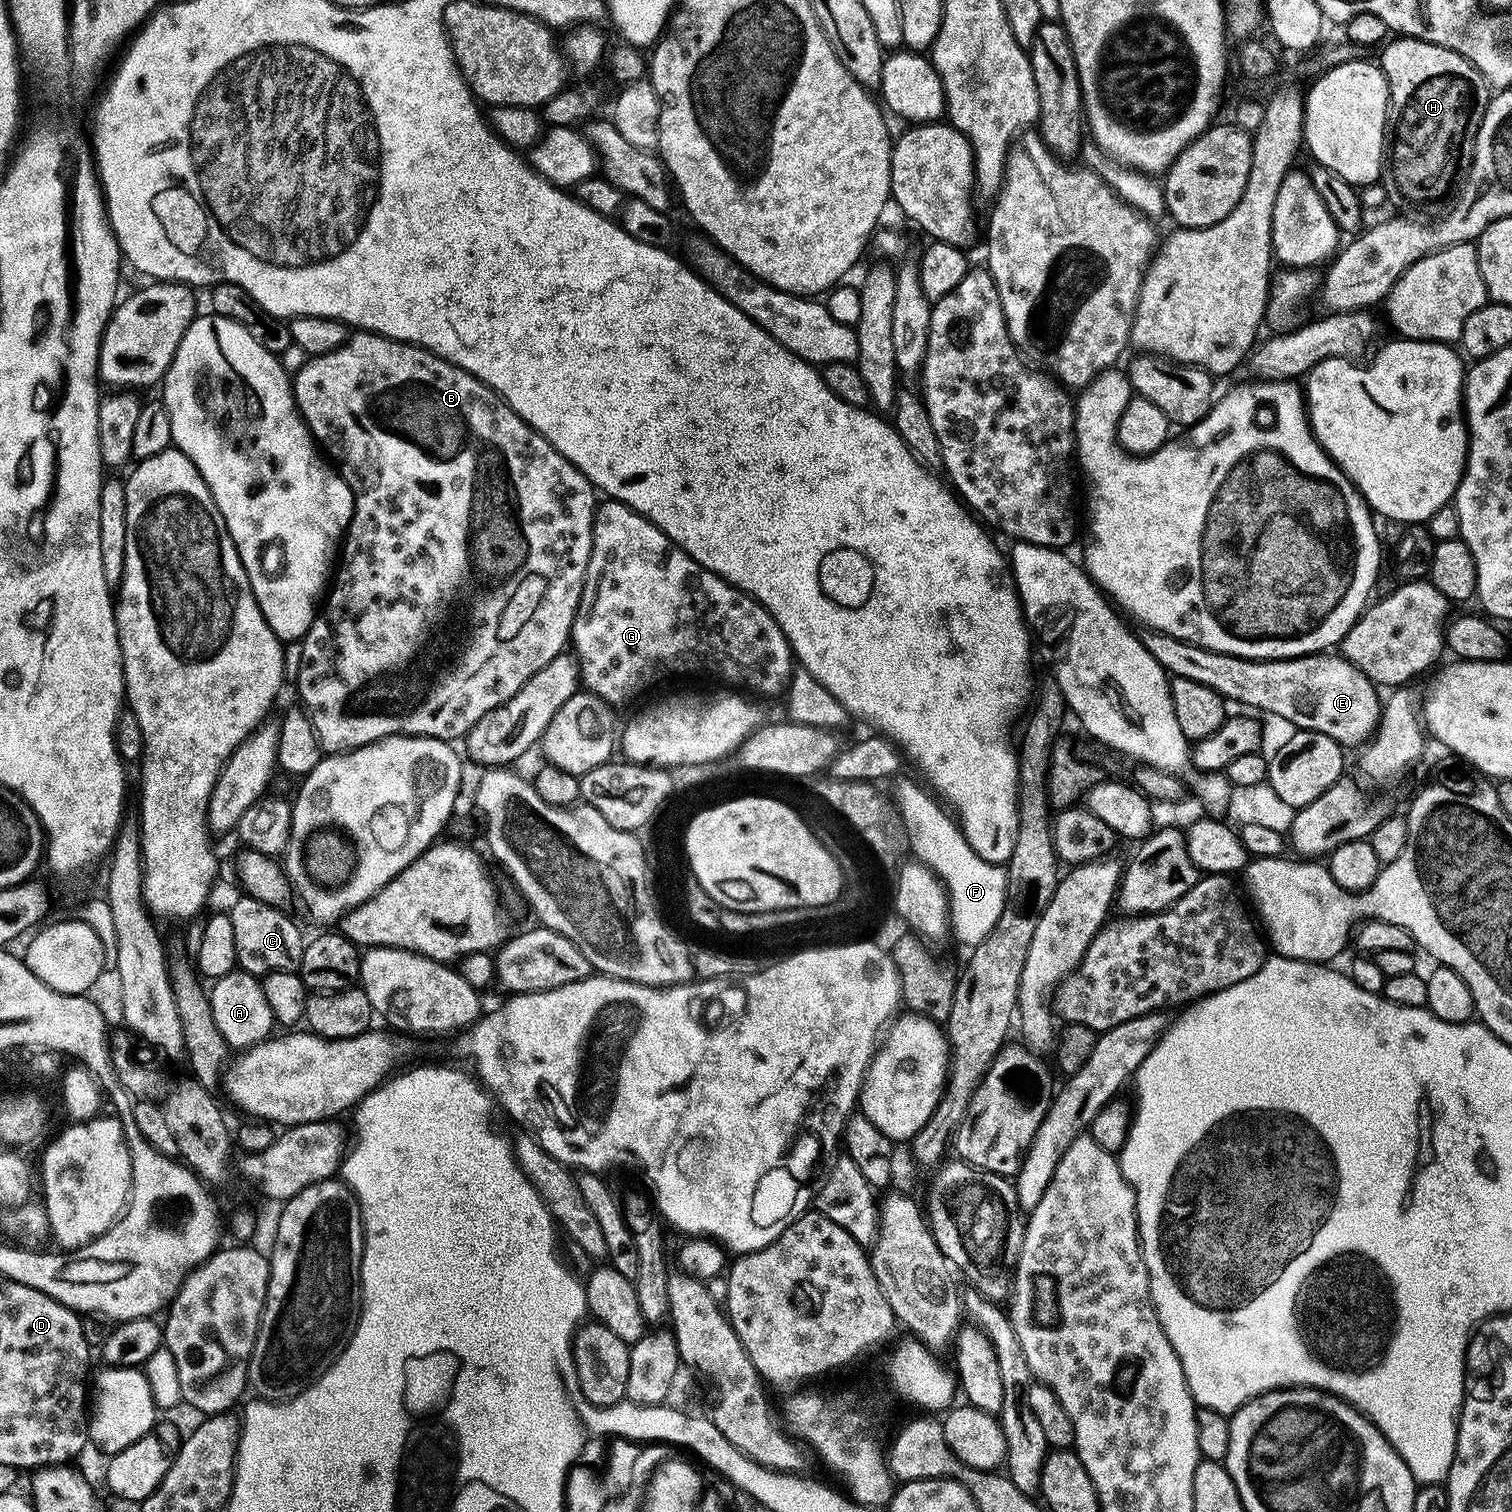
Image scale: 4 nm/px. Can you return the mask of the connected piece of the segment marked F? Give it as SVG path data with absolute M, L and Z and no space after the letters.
M897 775L891 781L893 784L890 796L904 820L908 848L916 855L913 857L919 863L927 864L932 873L944 883L948 892L951 935L957 936L968 946L978 945L994 930L995 923L1002 914L1004 900L1007 898L1006 871L1001 865L983 860L968 845L963 827L941 807L937 797L919 779L911 780L904 775Z

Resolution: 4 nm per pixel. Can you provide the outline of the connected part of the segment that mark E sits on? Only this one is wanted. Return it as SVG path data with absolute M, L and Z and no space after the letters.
M1144 630L1139 633L1140 641L1154 654L1154 658L1164 668L1164 671L1173 677L1181 676L1190 678L1190 682L1198 682L1210 690L1214 690L1225 701L1237 700L1245 704L1245 709L1261 708L1264 712L1273 712L1284 720L1296 724L1297 729L1305 732L1321 732L1330 738L1334 738L1342 746L1365 743L1375 732L1380 724L1382 711L1382 696L1379 696L1377 685L1362 674L1348 660L1339 654L1313 654L1310 656L1296 656L1292 660L1247 660L1241 656L1222 654L1214 650L1206 650L1197 644L1188 644L1185 640L1174 638L1165 632Z

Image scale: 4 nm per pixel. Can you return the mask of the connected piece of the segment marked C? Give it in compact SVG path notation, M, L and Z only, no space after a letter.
M240 894L233 902L232 909L227 909L230 926L234 926L234 948L239 971L263 978L272 972L299 969L306 936L300 933L299 926L284 911L283 907L267 904L247 894Z

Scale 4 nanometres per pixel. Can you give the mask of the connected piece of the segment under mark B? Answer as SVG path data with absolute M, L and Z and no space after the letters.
M356 330L349 335L348 341L340 348L335 348L330 354L305 359L303 362L305 364L297 372L294 372L296 407L300 409L300 414L303 416L305 424L308 425L308 429L312 431L317 445L335 461L338 465L340 477L350 486L352 491L352 521L348 523L348 531L344 533L342 555L339 557L334 579L326 592L328 609L325 612L323 609L322 616L328 619L328 632L326 629L320 628L320 626L314 626L305 634L300 644L300 671L295 673L294 676L296 688L300 691L301 702L299 701L299 703L302 705L303 711L307 712L312 720L316 737L320 739L321 749L328 754L349 752L352 748L361 748L367 744L373 744L387 736L433 736L439 740L449 742L456 742L456 739L459 741L468 735L468 732L483 715L512 698L514 694L517 694L518 690L522 689L528 679L533 678L534 674L538 673L538 670L542 670L555 656L565 651L572 635L572 623L574 622L574 614L578 610L578 602L586 578L586 566L590 562L592 523L596 517L598 507L598 499L596 500L596 496L598 497L597 489L593 488L591 482L569 460L562 458L562 454L558 454L558 450L554 450L554 446L550 446L550 442L546 442L546 438L542 438L542 434L534 431L493 388L486 386L466 370L446 362L441 356L435 356L433 352L419 348L417 344L407 344L401 340L392 340L388 336L379 336L373 332Z

